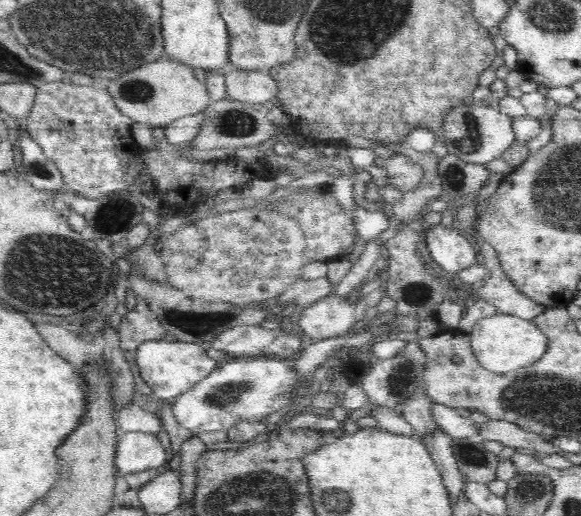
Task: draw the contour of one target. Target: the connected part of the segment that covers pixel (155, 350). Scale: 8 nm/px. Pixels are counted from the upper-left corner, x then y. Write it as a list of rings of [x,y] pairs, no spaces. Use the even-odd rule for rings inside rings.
[[[172,338],[145,341],[136,352],[136,364],[143,381],[151,387],[152,395],[167,403],[189,391],[217,367],[217,362],[199,344],[184,343]]]

